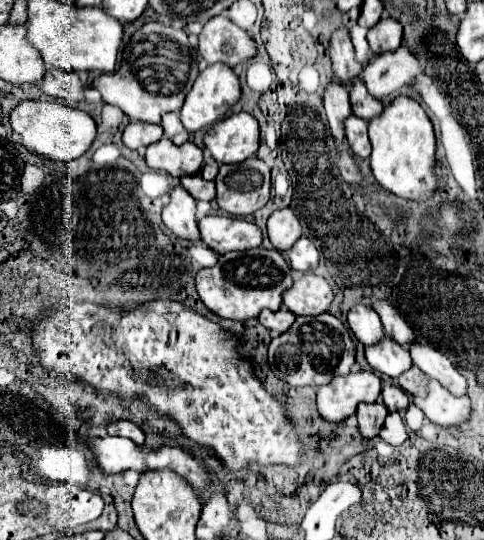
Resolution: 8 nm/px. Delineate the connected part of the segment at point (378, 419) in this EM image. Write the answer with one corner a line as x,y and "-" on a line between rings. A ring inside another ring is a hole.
374,402
374,404
362,404
358,406
358,426
360,426
360,434
364,438
376,438
384,418
388,414
388,408
382,402

